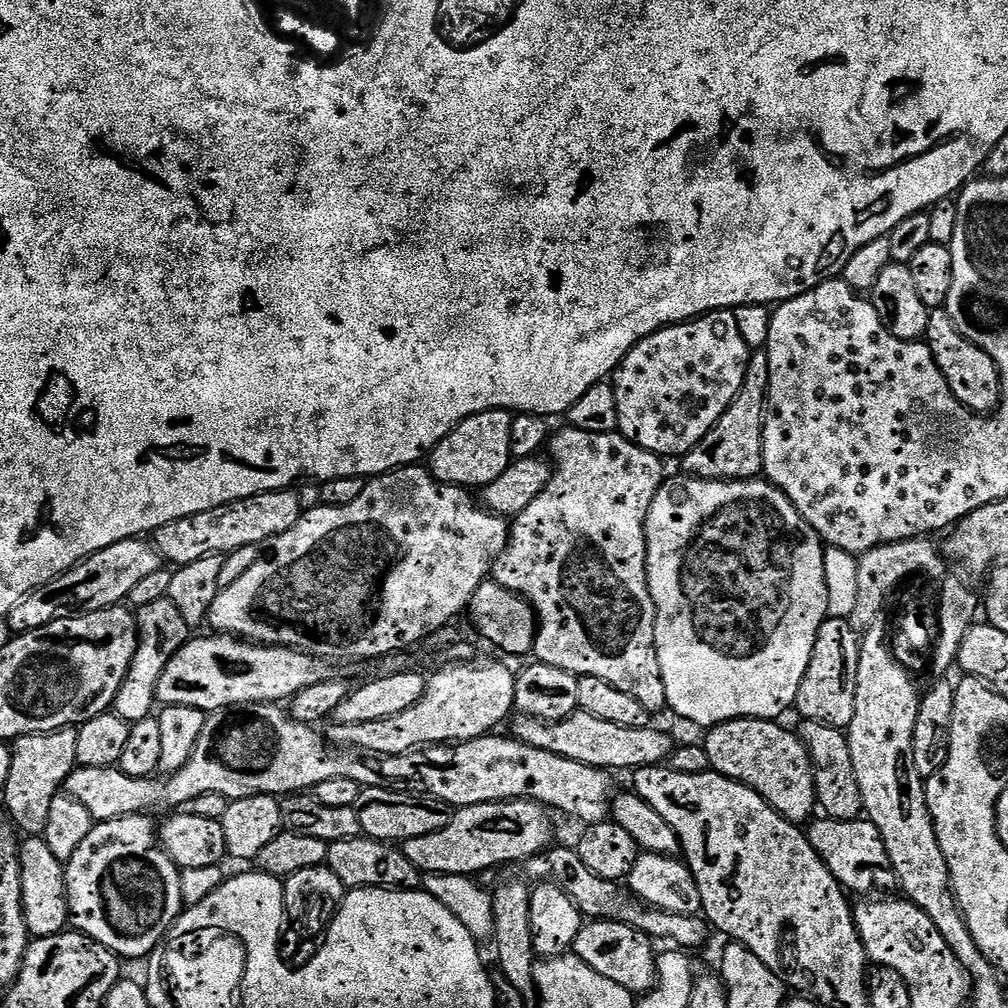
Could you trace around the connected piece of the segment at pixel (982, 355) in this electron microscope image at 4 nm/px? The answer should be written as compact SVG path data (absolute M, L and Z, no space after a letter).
M947 307L929 311L926 343L934 362L938 362L942 378L946 378L946 386L950 386L962 406L977 414L991 414L1000 407L1000 371L994 358L961 334L959 324L952 321Z

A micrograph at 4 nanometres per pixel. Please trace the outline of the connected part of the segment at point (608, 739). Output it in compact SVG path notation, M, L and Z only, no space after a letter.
M579 710L564 720L555 722L517 715L511 724L510 736L513 740L520 740L526 746L534 746L538 750L553 752L562 758L570 758L574 762L582 762L586 766L605 770L613 770L612 768L635 770L660 766L672 755L674 747L674 741L666 733L659 732L655 726L647 728L614 726L614 722L602 722L602 718L594 718L594 714L586 714Z

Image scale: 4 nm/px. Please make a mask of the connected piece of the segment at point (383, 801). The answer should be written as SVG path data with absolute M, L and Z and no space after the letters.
M365 787L360 791L354 807L358 814L361 833L372 840L385 842L403 842L410 838L422 838L422 834L434 834L434 830L442 830L446 826L450 826L454 811L453 805L427 794L417 794L412 790L369 787Z

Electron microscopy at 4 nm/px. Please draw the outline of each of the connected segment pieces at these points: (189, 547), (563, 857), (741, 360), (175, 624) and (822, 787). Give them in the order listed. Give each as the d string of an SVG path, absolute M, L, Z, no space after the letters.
M279 488L277 492L263 492L250 498L232 500L214 510L178 518L156 529L154 543L161 559L169 565L199 564L207 556L220 558L234 550L242 550L242 546L267 545L278 534L286 534L286 530L297 524L301 515L298 491Z
M549 847L547 850L523 861L523 879L528 882L551 882L557 888L563 890L567 896L578 906L581 914L588 918L598 920L620 920L623 924L629 924L638 932L644 932L652 937L653 941L669 940L669 945L680 950L693 950L700 948L708 940L710 925L707 920L699 915L687 916L686 914L674 914L661 908L654 908L641 900L631 887L621 886L617 881L598 878L586 865L582 858L578 858L575 847L556 848Z
M732 310L705 312L703 316L698 316L695 320L686 320L682 324L670 324L667 328L660 328L654 334L650 334L645 340L638 341L626 354L626 358L616 369L614 379L611 381L612 389L615 390L618 398L618 431L620 435L626 437L630 442L642 446L642 450L650 450L661 458L669 458L668 456L683 458L691 448L698 446L698 442L702 442L702 438L706 438L708 431L715 426L718 418L722 418L722 414L738 394L746 374L749 355L750 349L746 346L746 342L742 342L742 334L738 330L736 313Z
M165 598L158 602L150 602L150 606L142 606L135 613L136 629L138 630L138 642L136 653L130 662L130 670L122 682L122 686L116 695L114 711L133 725L142 718L153 715L157 707L156 687L159 684L167 663L174 658L175 654L190 639L190 626L186 618L182 618L182 610L171 598Z
M804 720L801 725L801 728L798 728L798 735L806 746L809 758L812 759L819 811L830 820L861 819L864 803L858 790L858 778L854 778L854 762L850 762L847 735L839 728L831 728L813 720Z

